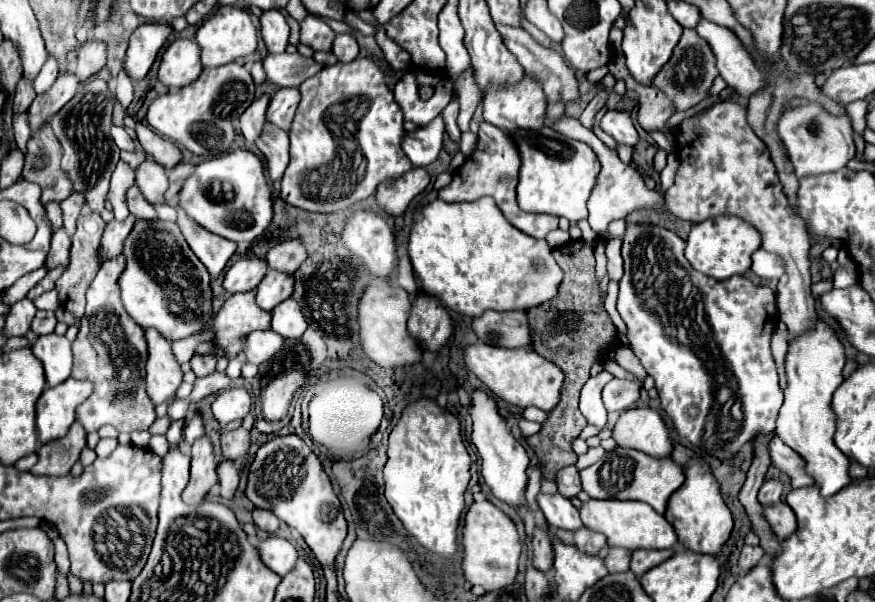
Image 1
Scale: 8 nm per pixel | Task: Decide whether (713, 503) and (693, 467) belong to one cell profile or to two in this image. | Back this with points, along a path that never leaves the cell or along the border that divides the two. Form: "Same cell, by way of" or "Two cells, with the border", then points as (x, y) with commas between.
Same cell, by way of (699, 486)

